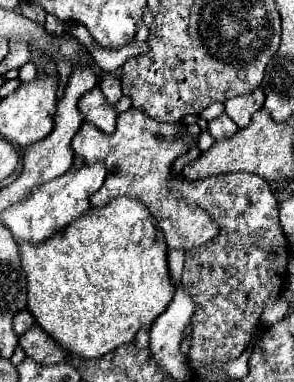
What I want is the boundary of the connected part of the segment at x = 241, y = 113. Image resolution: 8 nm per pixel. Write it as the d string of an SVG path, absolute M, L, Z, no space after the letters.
M257 88L251 94L243 94L227 100L225 112L231 116L231 120L235 120L239 128L245 128L251 122L251 116L263 108L263 102L265 102L265 94L261 88Z

